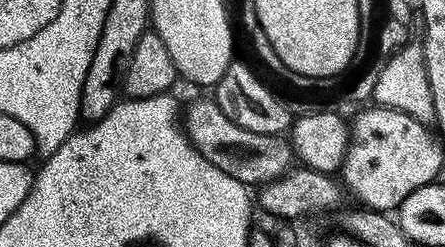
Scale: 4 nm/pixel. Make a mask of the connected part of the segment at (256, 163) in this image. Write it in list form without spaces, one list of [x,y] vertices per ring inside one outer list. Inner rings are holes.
[[[212,99],[190,102],[188,110],[182,113],[182,128],[192,142],[192,148],[198,150],[210,164],[249,187],[260,187],[276,180],[288,172],[294,161],[292,146],[283,136],[262,135],[258,131],[238,127],[234,119],[222,115],[222,107],[218,107]]]

